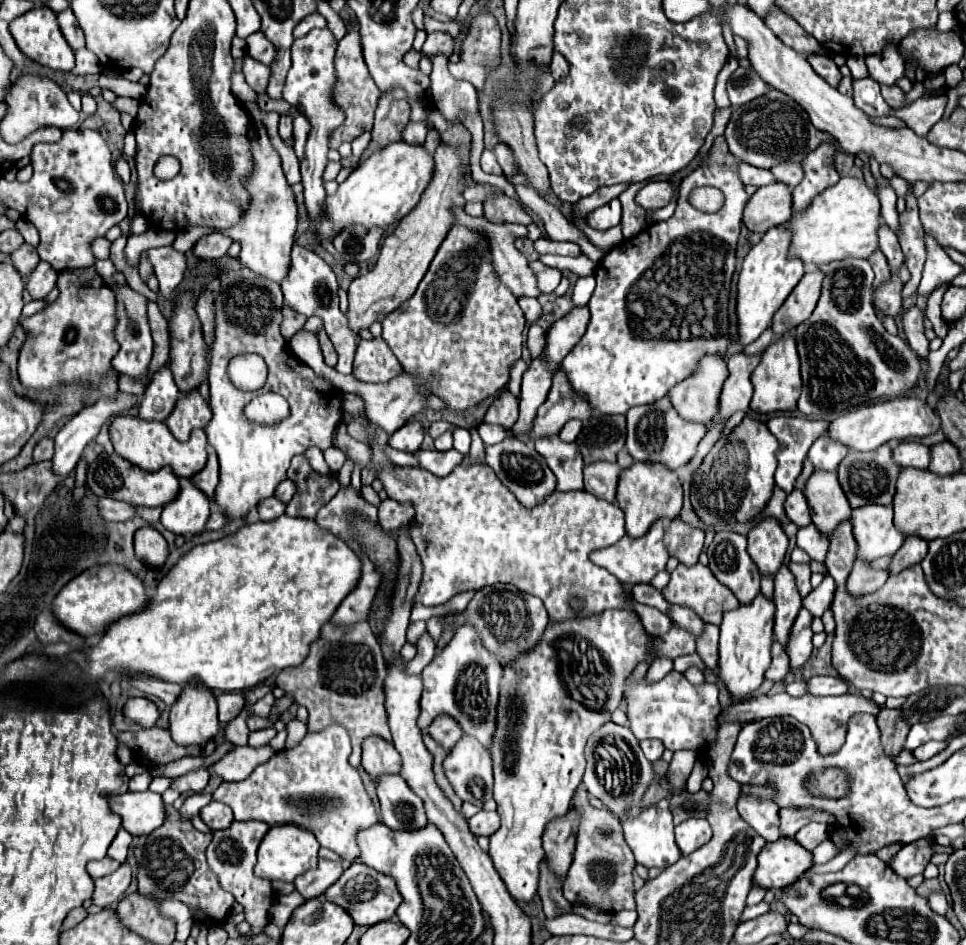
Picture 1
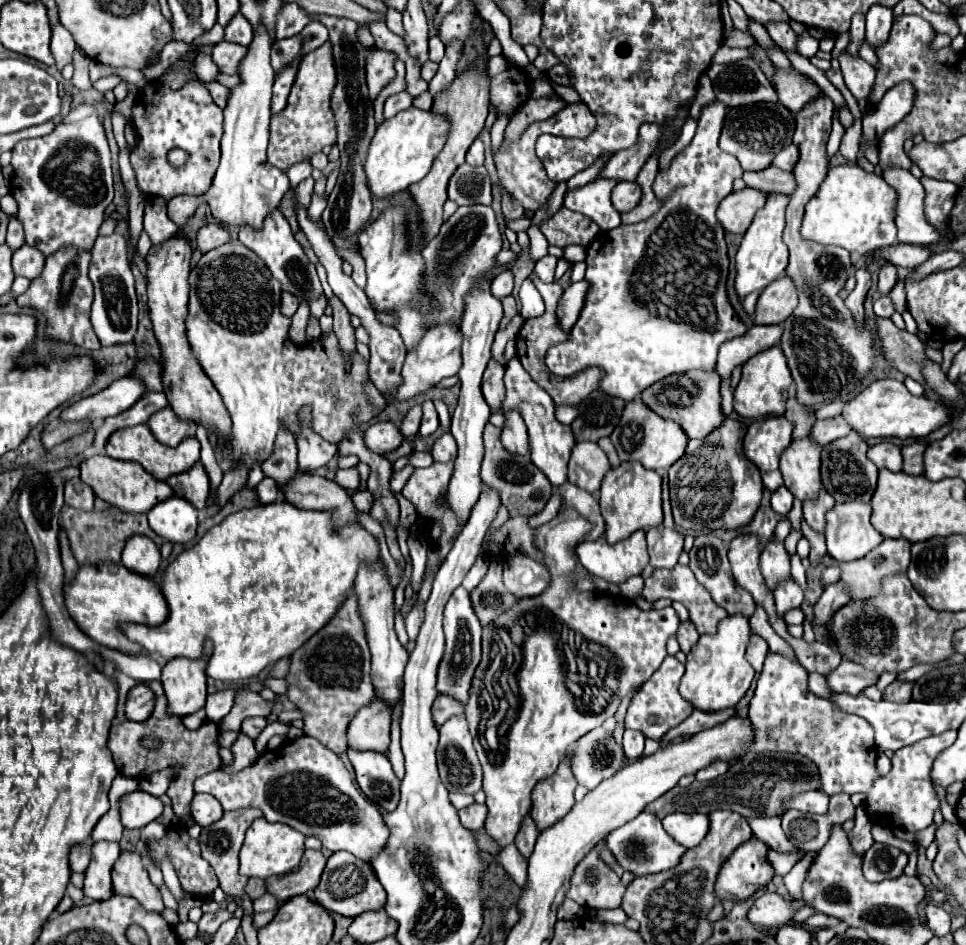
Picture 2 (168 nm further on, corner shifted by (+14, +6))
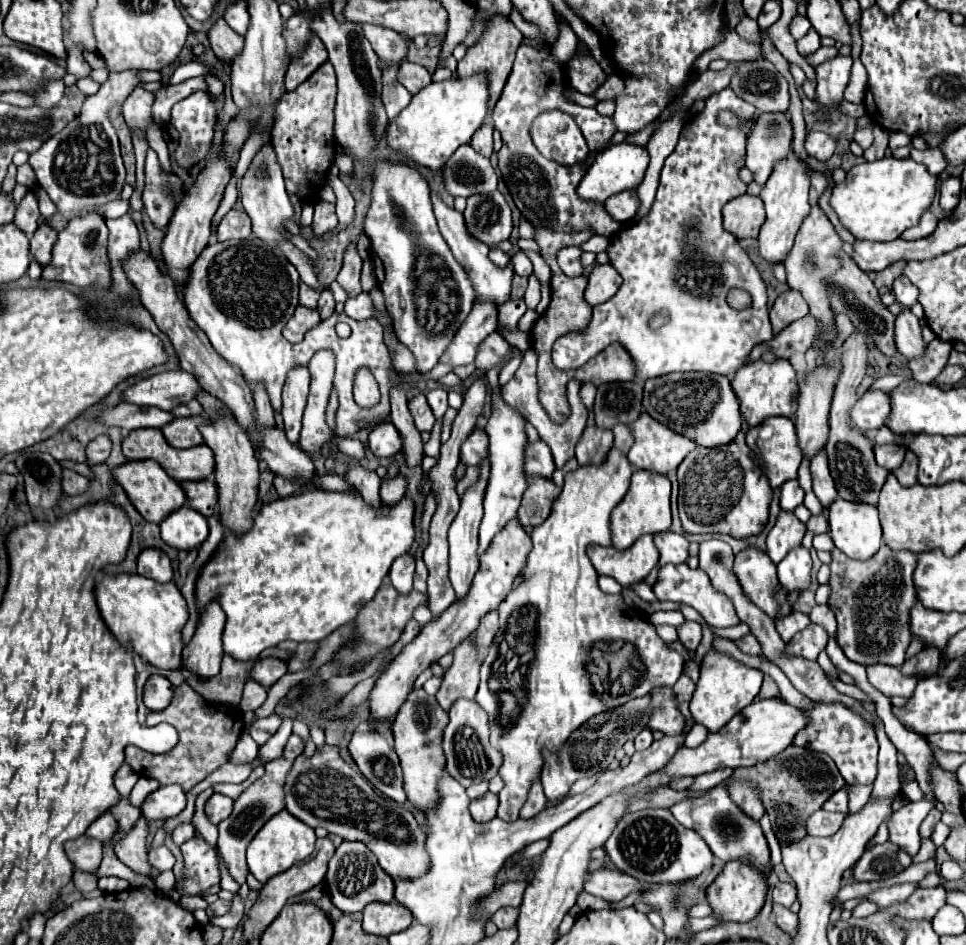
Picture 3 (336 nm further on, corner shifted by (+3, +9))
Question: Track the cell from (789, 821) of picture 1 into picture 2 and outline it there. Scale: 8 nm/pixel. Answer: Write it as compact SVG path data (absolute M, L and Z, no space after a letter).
M808 791L804 795L796 795L786 803L786 809L798 809L804 813L826 813L828 811L828 795L822 791Z

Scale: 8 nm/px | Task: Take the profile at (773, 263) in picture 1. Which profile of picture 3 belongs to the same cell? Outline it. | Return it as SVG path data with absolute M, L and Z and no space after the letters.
M789 156L785 160L779 160L775 164L773 174L769 176L769 180L765 182L763 190L761 190L761 198L765 202L765 210L767 210L767 220L761 226L761 232L757 236L757 244L759 244L759 256L767 262L767 264L779 264L785 262L791 248L793 248L793 240L795 234L803 222L803 218L809 212L809 174L807 174L809 166L805 166L801 160Z

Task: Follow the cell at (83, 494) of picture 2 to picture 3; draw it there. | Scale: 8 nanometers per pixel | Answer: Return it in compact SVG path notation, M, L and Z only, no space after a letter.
M65 470L63 472L63 492L69 496L83 494L89 488L89 478L77 474L75 470Z

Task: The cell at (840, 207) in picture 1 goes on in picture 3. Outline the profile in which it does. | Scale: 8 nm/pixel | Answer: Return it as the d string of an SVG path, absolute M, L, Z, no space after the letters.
M885 156L877 162L853 166L847 172L847 178L835 184L829 204L841 226L857 240L889 242L919 222L921 212L925 212L933 202L935 182L937 176L929 176L923 164L917 164L911 158L897 160L893 156Z

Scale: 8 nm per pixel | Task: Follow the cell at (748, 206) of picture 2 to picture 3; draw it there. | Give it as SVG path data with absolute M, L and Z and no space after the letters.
M743 194L733 198L723 208L723 226L737 238L755 238L763 224L763 200Z

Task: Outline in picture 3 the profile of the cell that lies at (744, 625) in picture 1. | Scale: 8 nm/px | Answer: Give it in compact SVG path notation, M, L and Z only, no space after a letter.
M709 648L709 652L703 656L701 662L701 676L697 682L697 688L691 698L691 714L697 724L703 724L709 728L709 732L717 732L723 728L735 714L739 714L745 706L753 702L753 698L759 694L763 682L763 672L757 668L751 668L725 652L717 648Z

